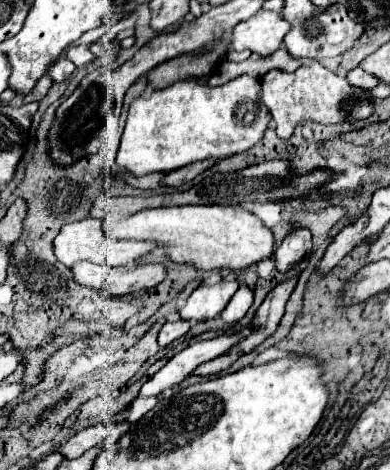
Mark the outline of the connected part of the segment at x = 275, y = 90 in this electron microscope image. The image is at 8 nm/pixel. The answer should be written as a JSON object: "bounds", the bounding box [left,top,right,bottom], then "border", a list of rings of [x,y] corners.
{"bounds":[261,61,373,139],"border":[[[317,61],[305,67],[299,67],[295,73],[273,69],[261,79],[261,87],[263,87],[261,99],[269,107],[275,121],[275,131],[281,139],[289,139],[293,129],[301,121],[311,119],[321,125],[335,125],[335,123],[363,121],[373,115],[373,99],[367,89],[349,85],[345,77],[339,77],[333,71],[327,71]]]}

